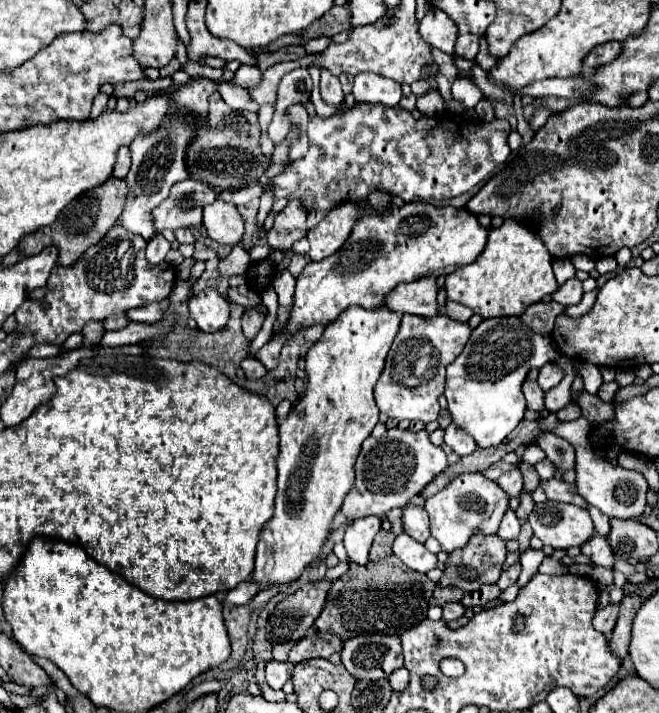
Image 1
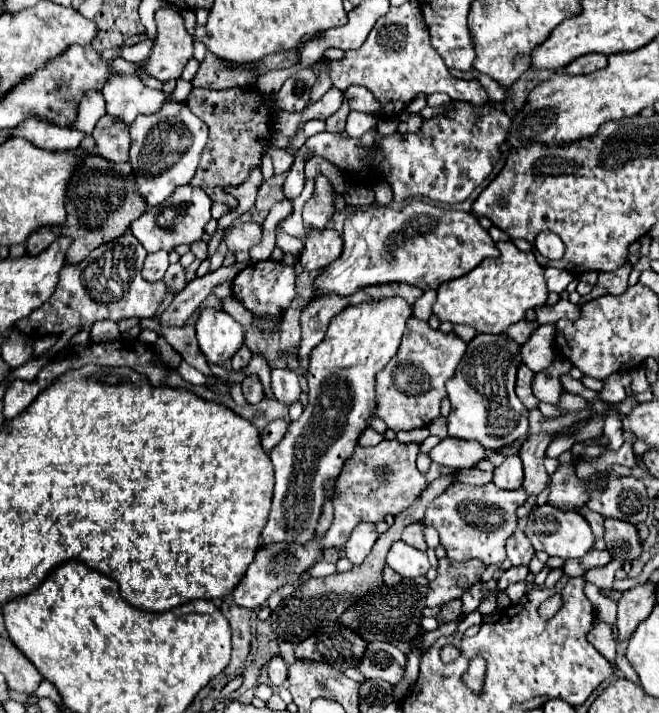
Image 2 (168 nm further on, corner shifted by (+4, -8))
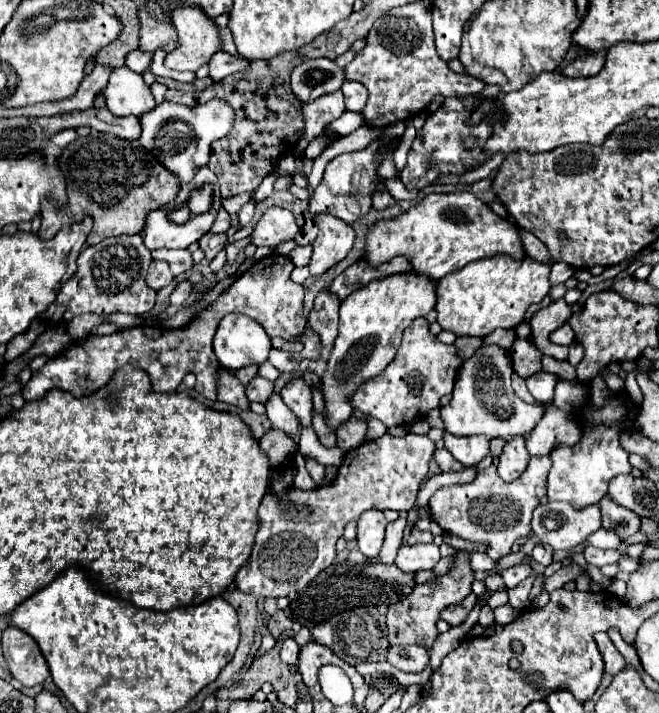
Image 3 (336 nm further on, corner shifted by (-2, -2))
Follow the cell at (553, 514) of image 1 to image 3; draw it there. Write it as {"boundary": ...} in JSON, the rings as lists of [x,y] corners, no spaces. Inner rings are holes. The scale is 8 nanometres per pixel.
{"boundary":[[[549,502],[539,504],[533,512],[533,534],[553,550],[575,548],[599,526],[601,514],[597,506],[575,510],[567,502]]]}

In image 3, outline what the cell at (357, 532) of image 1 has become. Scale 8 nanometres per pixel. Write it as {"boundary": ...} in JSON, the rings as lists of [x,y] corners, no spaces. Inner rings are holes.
{"boundary":[[[367,510],[359,518],[357,544],[365,556],[373,558],[381,552],[381,544],[385,538],[385,526],[387,526],[387,518],[379,510]]]}

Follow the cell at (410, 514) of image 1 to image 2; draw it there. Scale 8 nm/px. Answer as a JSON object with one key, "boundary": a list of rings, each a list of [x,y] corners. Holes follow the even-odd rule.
{"boundary":[[[413,522],[413,524],[409,524],[409,526],[403,530],[401,540],[403,540],[405,544],[417,548],[417,550],[427,550],[427,544],[425,544],[425,536],[423,536],[423,532],[425,532],[425,526],[423,526],[421,522]]]}

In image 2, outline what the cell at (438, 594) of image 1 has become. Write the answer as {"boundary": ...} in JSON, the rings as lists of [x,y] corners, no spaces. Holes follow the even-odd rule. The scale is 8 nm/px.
{"boundary":[[[451,600],[449,604],[435,606],[435,608],[425,608],[425,616],[433,616],[439,624],[443,622],[453,622],[461,614],[461,600]]]}

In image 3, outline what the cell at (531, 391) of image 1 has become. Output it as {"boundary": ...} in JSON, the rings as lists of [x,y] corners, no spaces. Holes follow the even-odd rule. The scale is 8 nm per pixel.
{"boundary":[[[515,338],[513,346],[509,348],[509,356],[511,356],[513,370],[521,378],[529,378],[529,376],[541,372],[541,354],[529,340]]]}

